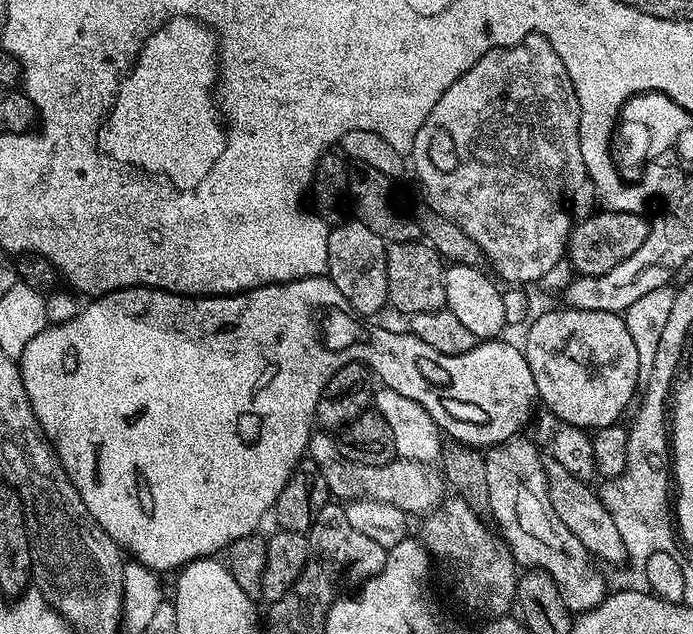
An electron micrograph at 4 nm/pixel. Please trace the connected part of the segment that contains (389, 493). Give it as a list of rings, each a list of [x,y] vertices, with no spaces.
[[[324,430],[313,431],[312,437],[308,440],[306,456],[314,462],[314,466],[318,466],[322,478],[326,478],[329,493],[340,502],[350,500],[390,502],[398,506],[398,510],[408,513],[409,517],[416,518],[435,512],[446,496],[446,484],[443,479],[424,480],[429,471],[425,465],[399,458],[391,460],[386,466],[366,466],[350,462],[350,458],[346,458],[342,450],[338,450],[335,439]]]

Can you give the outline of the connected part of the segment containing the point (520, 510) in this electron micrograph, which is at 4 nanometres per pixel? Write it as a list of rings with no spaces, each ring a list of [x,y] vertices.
[[[515,435],[511,440],[489,447],[483,453],[486,490],[490,490],[490,516],[496,519],[496,526],[521,569],[550,574],[569,613],[589,612],[605,598],[604,578],[595,568],[597,565],[588,555],[586,546],[582,546],[582,542],[578,542],[578,538],[566,530],[562,518],[554,514],[541,449],[531,439],[523,438],[523,435]]]

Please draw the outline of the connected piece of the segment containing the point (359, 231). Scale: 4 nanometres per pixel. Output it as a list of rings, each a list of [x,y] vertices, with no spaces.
[[[349,218],[345,224],[333,227],[328,234],[328,271],[329,280],[338,286],[342,298],[350,302],[350,306],[361,318],[375,317],[384,311],[388,304],[388,275],[386,274],[386,254],[388,245],[374,230],[362,226],[362,222],[355,218]]]

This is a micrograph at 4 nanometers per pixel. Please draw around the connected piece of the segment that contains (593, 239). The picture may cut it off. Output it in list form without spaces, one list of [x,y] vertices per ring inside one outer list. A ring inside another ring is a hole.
[[[596,210],[585,215],[584,220],[568,233],[566,257],[572,263],[573,273],[581,276],[606,274],[614,266],[625,262],[648,236],[649,221],[639,212],[610,212]]]

